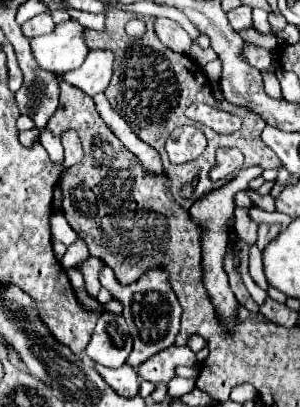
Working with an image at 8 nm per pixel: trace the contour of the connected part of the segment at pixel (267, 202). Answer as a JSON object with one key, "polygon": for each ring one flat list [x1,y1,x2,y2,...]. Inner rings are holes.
{"polygon":[[247,189,247,195,251,197,251,201,253,201,257,207,261,207,261,209,265,209,265,211,275,211,275,209,273,209,273,197,271,197,271,195,259,195,259,193,255,193,253,189]]}

